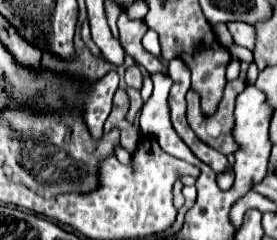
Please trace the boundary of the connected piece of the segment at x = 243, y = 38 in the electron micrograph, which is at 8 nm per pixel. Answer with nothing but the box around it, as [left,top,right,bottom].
[228,21,256,51]

